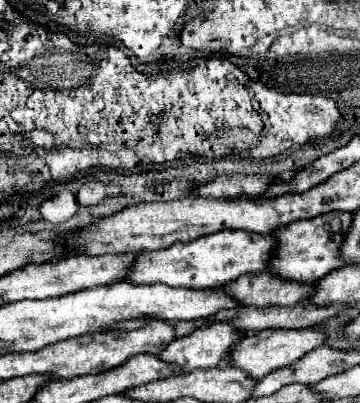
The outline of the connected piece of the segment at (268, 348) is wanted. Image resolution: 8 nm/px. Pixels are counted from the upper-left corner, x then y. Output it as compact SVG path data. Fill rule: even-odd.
M288 328L288 330L262 330L250 336L244 336L236 346L234 346L234 354L230 356L230 364L244 368L252 378L264 378L266 374L290 366L296 360L300 360L304 354L308 354L310 350L322 346L326 342L326 334L314 328Z

